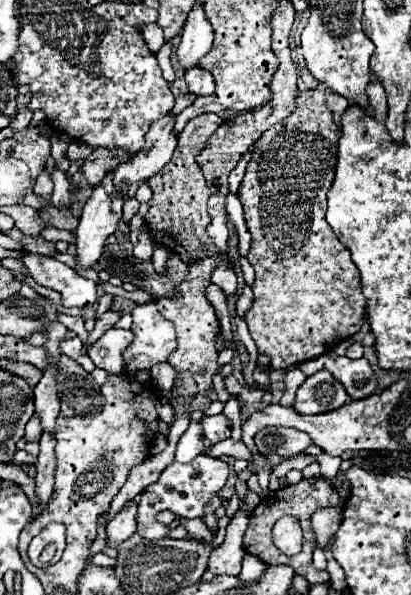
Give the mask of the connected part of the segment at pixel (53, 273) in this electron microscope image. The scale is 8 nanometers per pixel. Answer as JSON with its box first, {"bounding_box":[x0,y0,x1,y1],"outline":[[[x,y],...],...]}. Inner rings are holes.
{"bounding_box":[23,252,97,308],"outline":[[[25,252],[23,264],[41,286],[61,292],[65,308],[91,308],[97,302],[97,284],[83,278],[73,268],[57,262],[55,258],[43,258],[39,254]]]}

